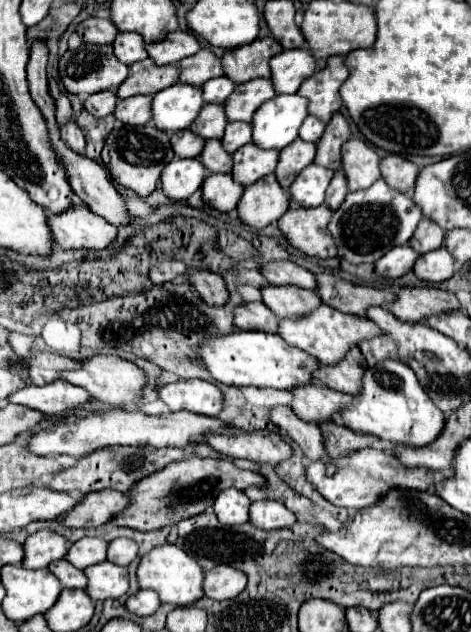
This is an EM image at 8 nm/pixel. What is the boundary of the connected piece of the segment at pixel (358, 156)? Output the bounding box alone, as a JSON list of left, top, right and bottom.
[342,138,380,190]

